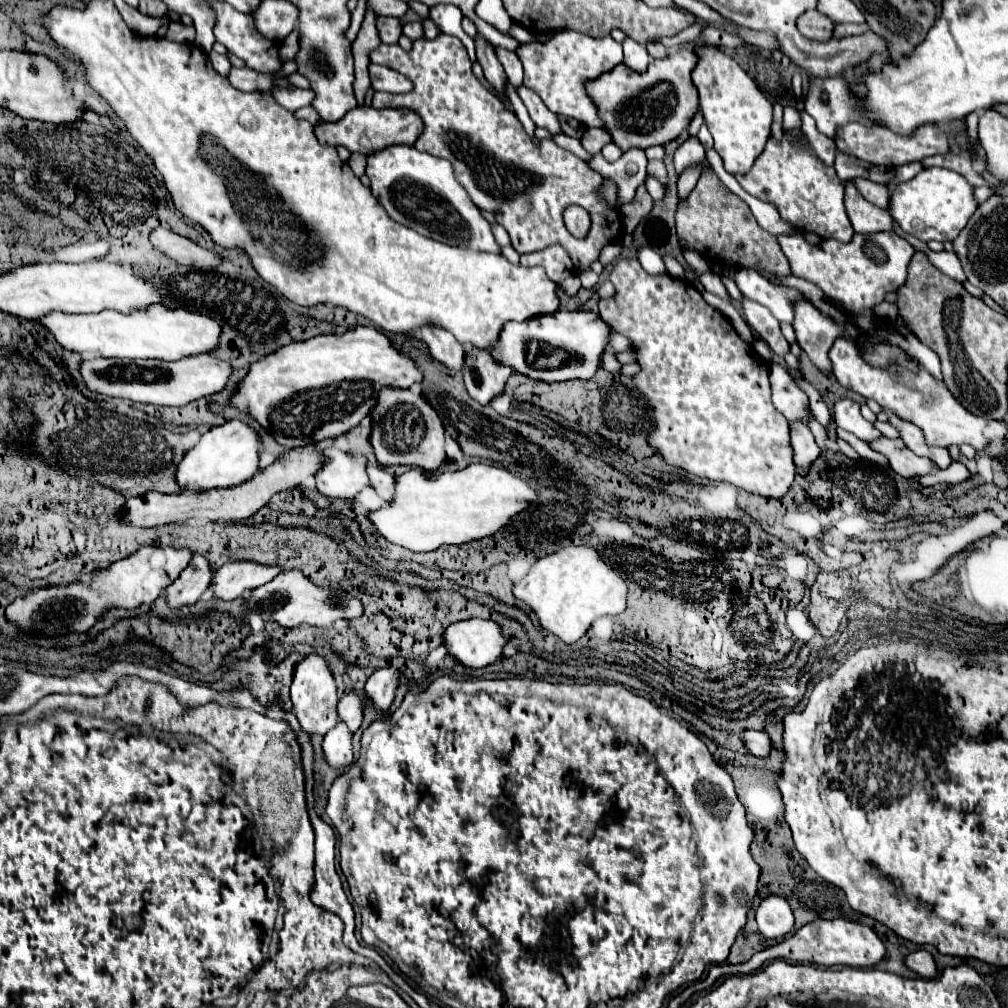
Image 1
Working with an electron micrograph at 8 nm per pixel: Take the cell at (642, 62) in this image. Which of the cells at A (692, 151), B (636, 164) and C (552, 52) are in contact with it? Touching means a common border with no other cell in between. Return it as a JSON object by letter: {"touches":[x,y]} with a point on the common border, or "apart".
{"A":"apart","B":"apart","C":{"touches":[622,53]}}

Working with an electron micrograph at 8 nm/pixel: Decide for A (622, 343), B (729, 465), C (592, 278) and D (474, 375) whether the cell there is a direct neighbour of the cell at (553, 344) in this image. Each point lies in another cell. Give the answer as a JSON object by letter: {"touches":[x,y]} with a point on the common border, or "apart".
{"A":{"touches":[607,337]},"B":{"touches":[604,322]},"C":"apart","D":{"touches":[497,361]}}

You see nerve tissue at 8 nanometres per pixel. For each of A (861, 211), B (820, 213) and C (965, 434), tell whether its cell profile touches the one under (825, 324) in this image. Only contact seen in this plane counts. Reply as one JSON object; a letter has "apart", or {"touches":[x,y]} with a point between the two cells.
{"A":"apart","B":"apart","C":{"touches":[828,354]}}

